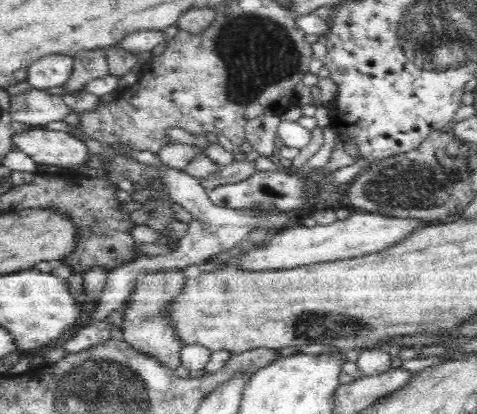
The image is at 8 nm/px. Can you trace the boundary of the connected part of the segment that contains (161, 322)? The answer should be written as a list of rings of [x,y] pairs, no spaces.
[[[174,268],[174,270],[138,276],[136,287],[128,296],[128,302],[126,302],[128,306],[122,316],[125,318],[125,333],[122,334],[122,340],[132,348],[139,350],[140,353],[155,358],[160,364],[172,370],[181,365],[180,349],[184,344],[160,311],[182,290],[185,282],[185,273],[182,270],[182,268]]]

